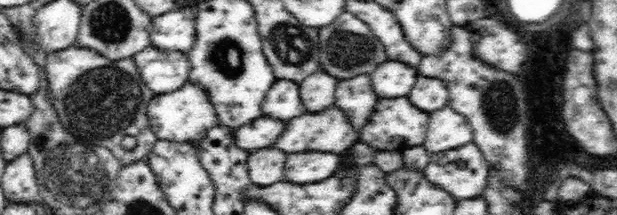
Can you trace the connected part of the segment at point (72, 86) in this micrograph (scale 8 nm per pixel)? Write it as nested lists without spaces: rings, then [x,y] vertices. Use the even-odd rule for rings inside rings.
[[[72,46],[62,51],[57,51],[46,56],[44,65],[45,80],[48,83],[48,97],[51,99],[51,105],[55,106],[56,114],[59,114],[60,120],[76,132],[76,138],[80,142],[94,146],[102,146],[119,160],[123,166],[130,166],[138,160],[143,160],[152,150],[157,141],[155,133],[151,131],[151,120],[147,116],[148,104],[151,103],[152,96],[156,94],[151,91],[140,78],[138,67],[131,58],[121,58],[120,60],[108,60],[96,50],[81,48],[81,46]],[[125,136],[134,137],[137,140],[137,146],[134,150],[122,148],[120,141]]]

